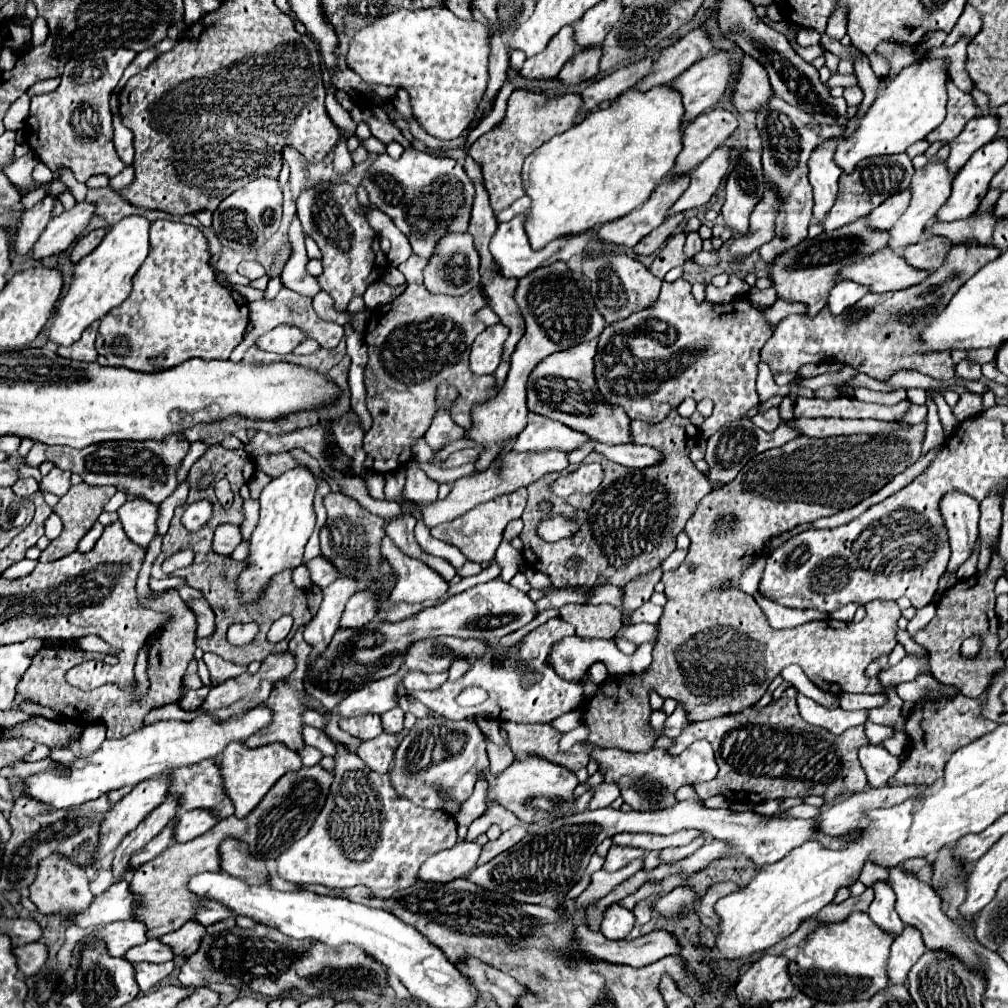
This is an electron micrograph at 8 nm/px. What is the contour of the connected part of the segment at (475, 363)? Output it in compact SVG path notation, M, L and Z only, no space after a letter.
M498 322L476 336L470 352L470 370L474 374L494 374L496 366L500 364L508 334L510 330L506 330L506 326Z

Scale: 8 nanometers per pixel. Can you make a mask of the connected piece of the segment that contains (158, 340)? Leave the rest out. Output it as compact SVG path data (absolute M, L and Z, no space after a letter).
M156 220L150 228L150 254L132 280L130 296L100 320L110 366L158 372L188 358L226 360L248 326L248 300L216 282L206 236L184 222Z

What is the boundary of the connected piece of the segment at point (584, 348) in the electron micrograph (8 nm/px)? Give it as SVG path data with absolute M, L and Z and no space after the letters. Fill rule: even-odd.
M598 338L544 358L534 368L528 380L528 408L530 412L542 414L550 420L580 430L598 442L606 442L606 444L632 442L630 418L626 418L626 412L620 406L610 406L610 402L606 402L602 394L598 394L598 384L594 378L596 346L598 346Z

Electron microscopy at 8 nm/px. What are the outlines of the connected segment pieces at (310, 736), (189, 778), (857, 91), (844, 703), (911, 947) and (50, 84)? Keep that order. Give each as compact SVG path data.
M304 726L302 736L304 736L304 742L306 742L308 746L318 748L324 756L334 756L334 754L338 754L338 744L336 744L324 730L320 730L320 728Z
M216 760L178 768L170 774L174 780L170 792L180 800L180 810L208 808L220 820L234 814L234 804L230 798L226 798L226 790L222 786L222 770Z
M855 86L845 88L843 97L846 100L848 106L858 106L862 102L864 94L858 86Z
M840 694L840 706L844 710L860 710L860 708L876 708L884 704L882 694Z
M906 926L892 944L892 954L888 960L890 984L902 984L910 968L924 952L926 946L922 946L922 934L918 934L918 930L914 930L912 926Z
M50 78L50 80L38 80L36 84L32 84L28 88L28 94L30 96L36 96L36 94L44 94L44 92L54 92L58 86L58 78Z

